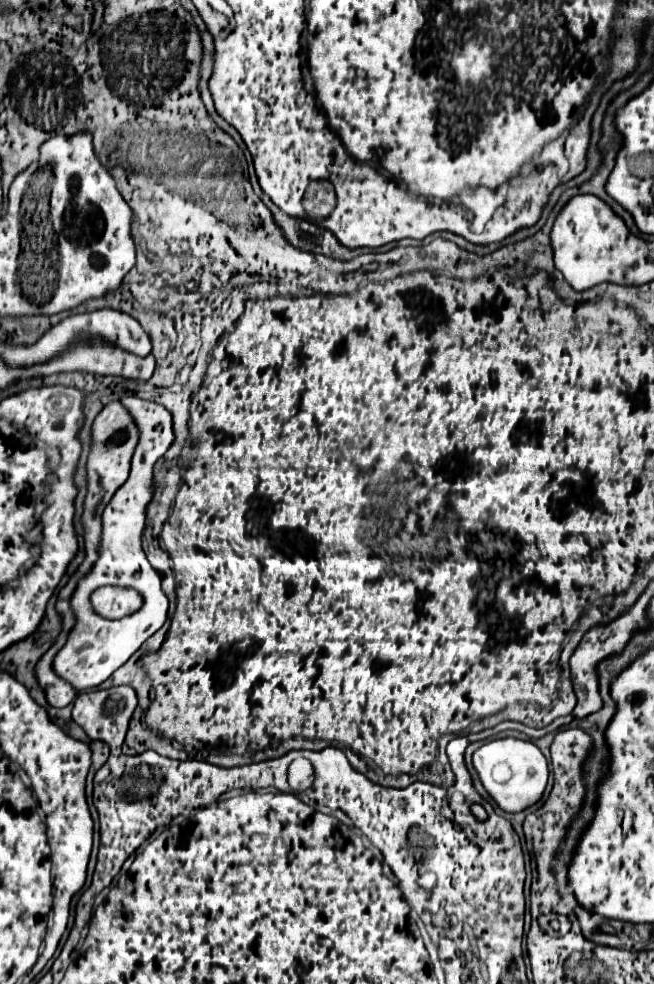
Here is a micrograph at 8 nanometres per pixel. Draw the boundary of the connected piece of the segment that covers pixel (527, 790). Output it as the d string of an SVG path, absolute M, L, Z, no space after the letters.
M498 738L486 742L474 752L474 768L478 770L488 794L504 812L522 812L536 804L542 798L548 782L548 764L544 754L536 744L518 738Z

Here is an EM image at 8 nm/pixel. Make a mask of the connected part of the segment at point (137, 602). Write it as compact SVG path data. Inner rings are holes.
M104 586L92 594L92 606L104 618L124 618L142 608L142 594L126 586Z

